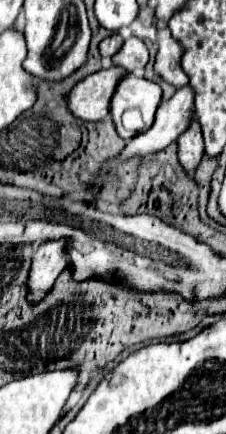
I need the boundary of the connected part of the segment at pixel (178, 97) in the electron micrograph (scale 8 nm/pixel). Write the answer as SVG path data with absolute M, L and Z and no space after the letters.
M180 88L168 102L162 102L158 106L152 128L130 138L124 150L118 154L118 158L120 160L142 158L164 150L188 128L192 118L194 118L192 90Z

